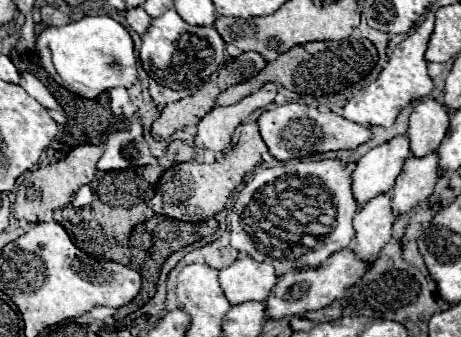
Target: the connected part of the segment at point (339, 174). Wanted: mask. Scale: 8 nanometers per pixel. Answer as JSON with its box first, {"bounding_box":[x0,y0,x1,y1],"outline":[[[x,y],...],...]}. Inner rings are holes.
{"bounding_box":[230,156,358,276],"outline":[[[310,156],[304,160],[294,158],[280,166],[262,168],[254,172],[252,180],[244,184],[230,212],[230,244],[238,252],[246,252],[256,262],[274,266],[276,276],[282,276],[288,270],[304,268],[304,266],[320,268],[324,266],[330,254],[340,252],[352,244],[354,240],[352,218],[356,212],[358,212],[358,204],[352,196],[350,172],[340,160],[320,158],[320,156]]]}

